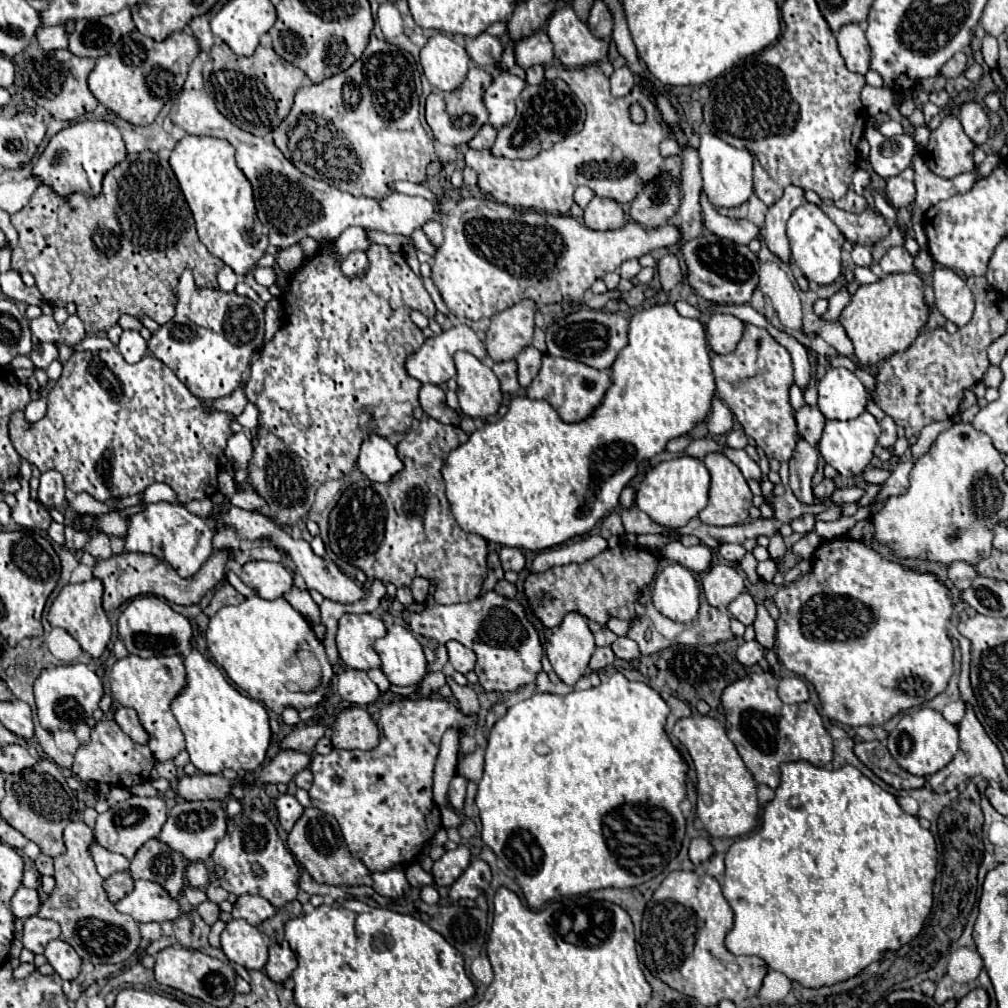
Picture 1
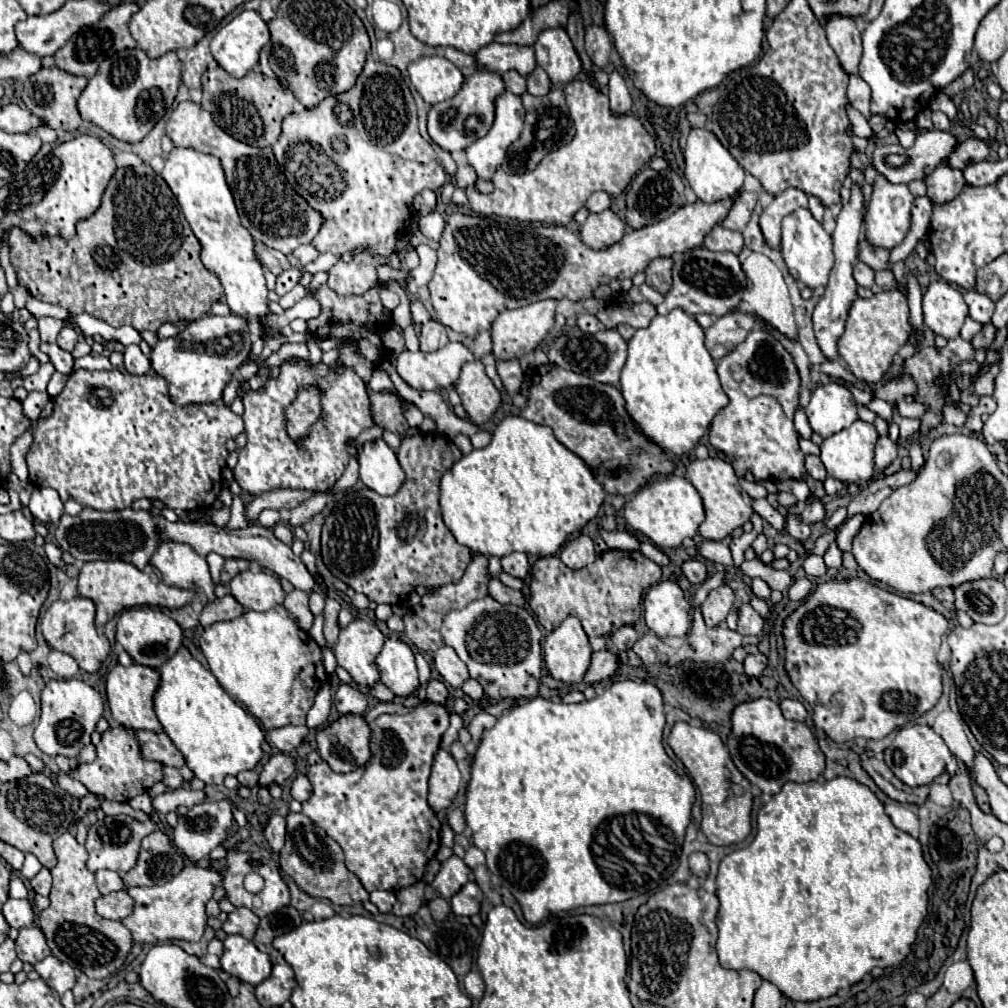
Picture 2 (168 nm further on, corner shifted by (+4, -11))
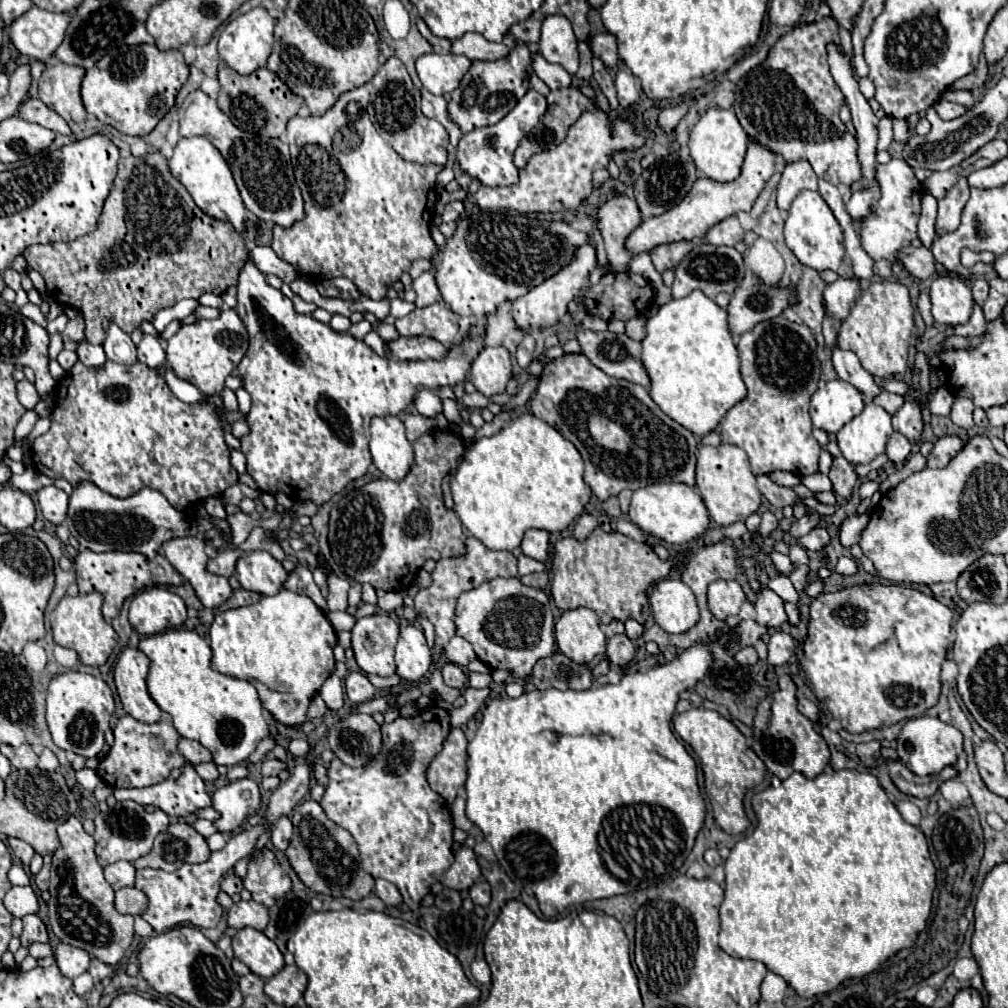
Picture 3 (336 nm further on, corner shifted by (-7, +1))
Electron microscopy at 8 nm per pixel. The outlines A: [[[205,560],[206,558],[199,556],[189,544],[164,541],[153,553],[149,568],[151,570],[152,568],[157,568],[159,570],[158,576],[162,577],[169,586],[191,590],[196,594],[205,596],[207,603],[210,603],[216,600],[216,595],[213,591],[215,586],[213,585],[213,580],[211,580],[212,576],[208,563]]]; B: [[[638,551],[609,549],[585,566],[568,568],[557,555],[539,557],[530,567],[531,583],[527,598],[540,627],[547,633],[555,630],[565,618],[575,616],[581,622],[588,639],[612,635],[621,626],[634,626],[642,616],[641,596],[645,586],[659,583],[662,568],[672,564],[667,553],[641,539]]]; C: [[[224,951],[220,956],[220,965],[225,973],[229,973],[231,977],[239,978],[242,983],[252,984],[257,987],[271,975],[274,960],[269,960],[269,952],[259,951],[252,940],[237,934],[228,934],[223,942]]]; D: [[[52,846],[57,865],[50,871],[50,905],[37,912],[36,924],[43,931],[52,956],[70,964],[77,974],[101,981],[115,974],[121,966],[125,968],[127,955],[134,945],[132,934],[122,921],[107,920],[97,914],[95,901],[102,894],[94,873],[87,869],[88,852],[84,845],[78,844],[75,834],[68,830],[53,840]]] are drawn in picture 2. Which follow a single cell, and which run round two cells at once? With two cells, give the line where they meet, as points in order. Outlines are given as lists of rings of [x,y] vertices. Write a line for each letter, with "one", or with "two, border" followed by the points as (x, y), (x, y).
A: one
B: two, border (637, 551), (640, 551), (660, 567)
C: one
D: one

